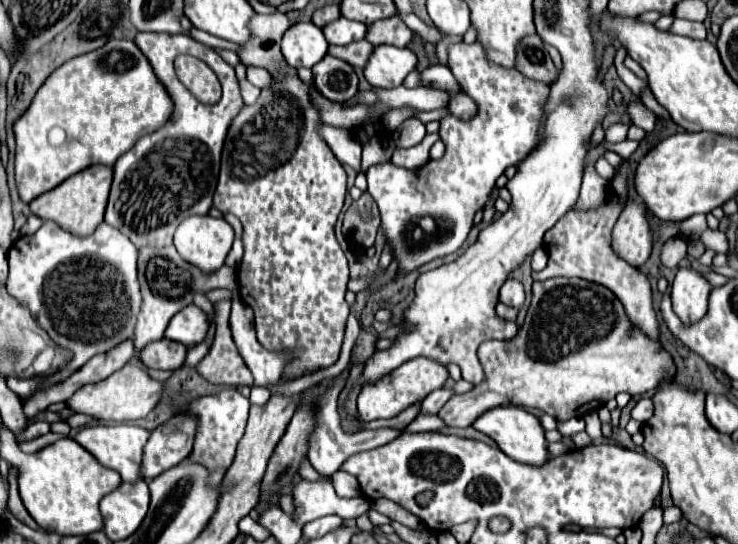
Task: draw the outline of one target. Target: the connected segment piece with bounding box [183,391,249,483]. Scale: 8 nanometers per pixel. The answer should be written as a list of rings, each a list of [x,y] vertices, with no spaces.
[[[221,391],[217,395],[207,395],[195,399],[183,411],[195,415],[199,419],[199,431],[193,445],[193,457],[203,463],[211,471],[211,483],[219,483],[233,462],[235,447],[243,437],[243,429],[249,413],[249,399],[245,399],[239,391]]]

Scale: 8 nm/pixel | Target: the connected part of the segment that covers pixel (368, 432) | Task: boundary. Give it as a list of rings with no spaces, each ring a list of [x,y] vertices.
[[[339,379],[329,393],[325,393],[317,405],[317,429],[315,433],[311,435],[311,443],[309,443],[309,461],[311,465],[315,467],[315,471],[323,477],[331,477],[335,471],[341,469],[341,465],[355,453],[361,453],[361,451],[369,451],[369,449],[375,449],[375,447],[381,447],[383,443],[389,443],[393,441],[395,437],[401,435],[399,429],[365,429],[365,431],[359,431],[359,433],[343,433],[343,429],[339,427],[339,417],[337,417],[337,397],[341,393],[341,389],[345,387],[345,381]]]

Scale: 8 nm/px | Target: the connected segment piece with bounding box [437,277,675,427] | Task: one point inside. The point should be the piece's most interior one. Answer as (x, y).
(608, 355)

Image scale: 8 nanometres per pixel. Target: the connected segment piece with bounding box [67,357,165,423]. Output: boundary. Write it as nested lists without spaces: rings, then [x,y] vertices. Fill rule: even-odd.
[[[135,357],[131,359],[123,369],[115,371],[113,375],[109,375],[107,379],[99,381],[99,383],[91,383],[85,385],[81,391],[77,391],[69,401],[67,407],[73,409],[75,413],[85,413],[85,415],[93,415],[97,419],[103,421],[115,421],[115,423],[125,423],[125,421],[135,421],[135,419],[143,419],[147,417],[157,403],[161,401],[165,383],[157,381],[153,377],[147,375],[147,371],[143,369],[141,361]]]

